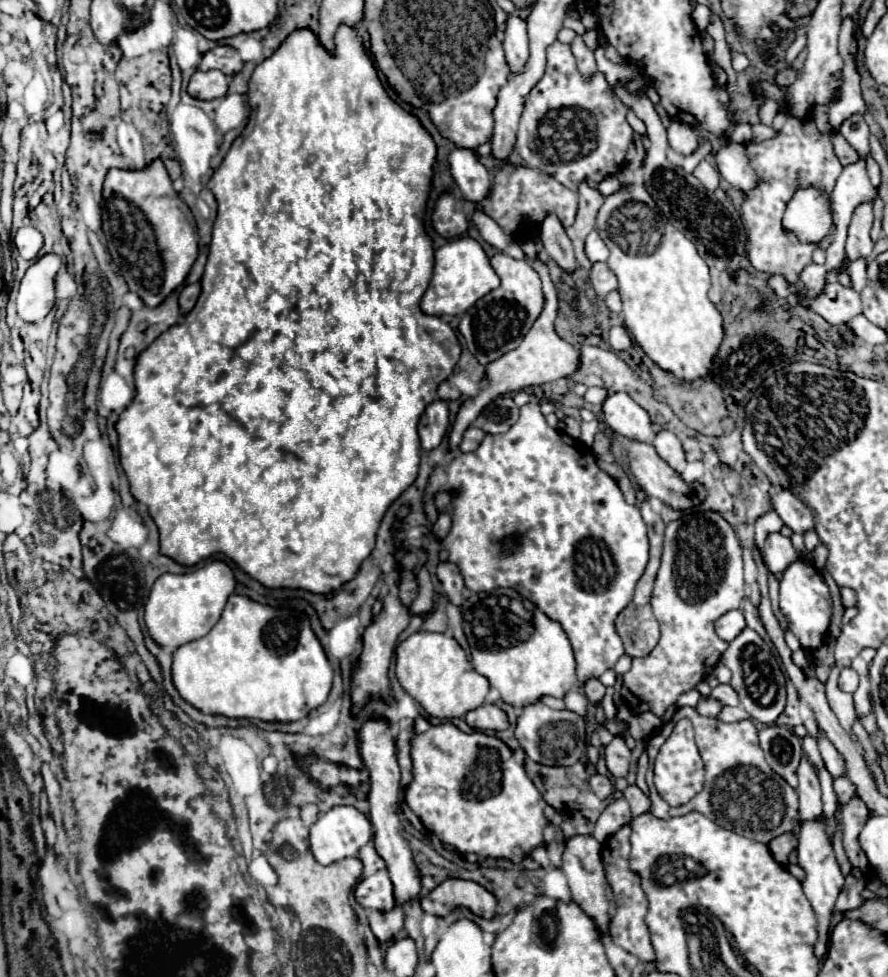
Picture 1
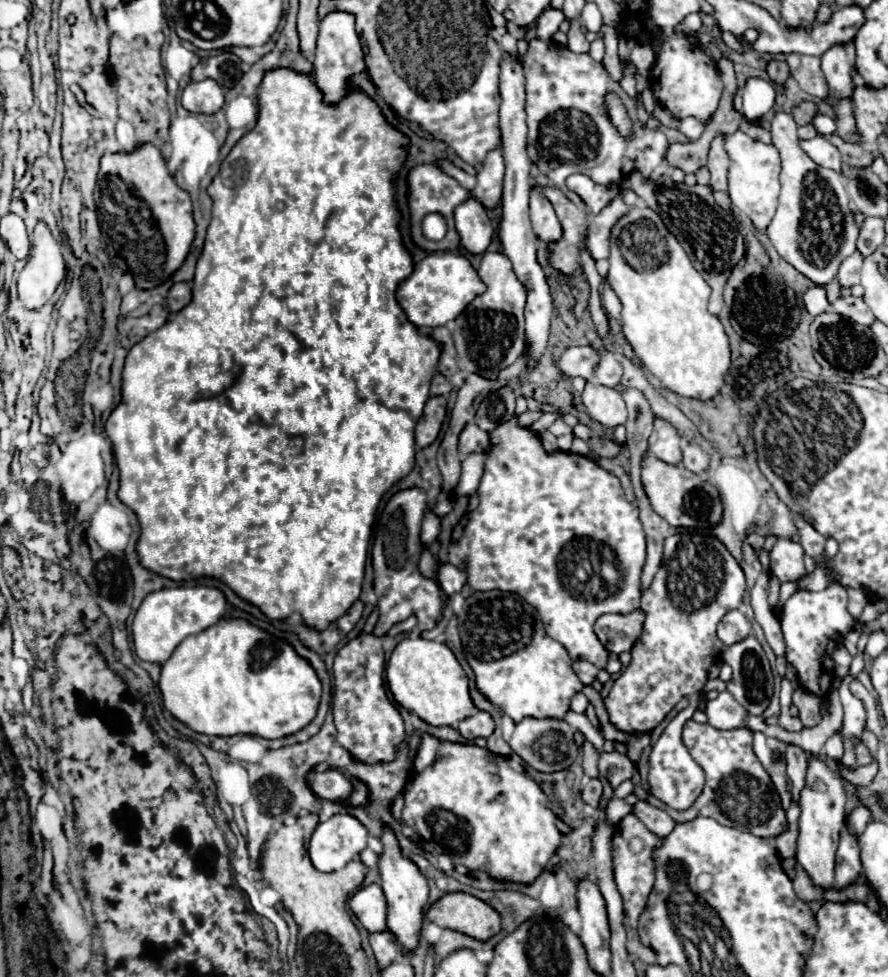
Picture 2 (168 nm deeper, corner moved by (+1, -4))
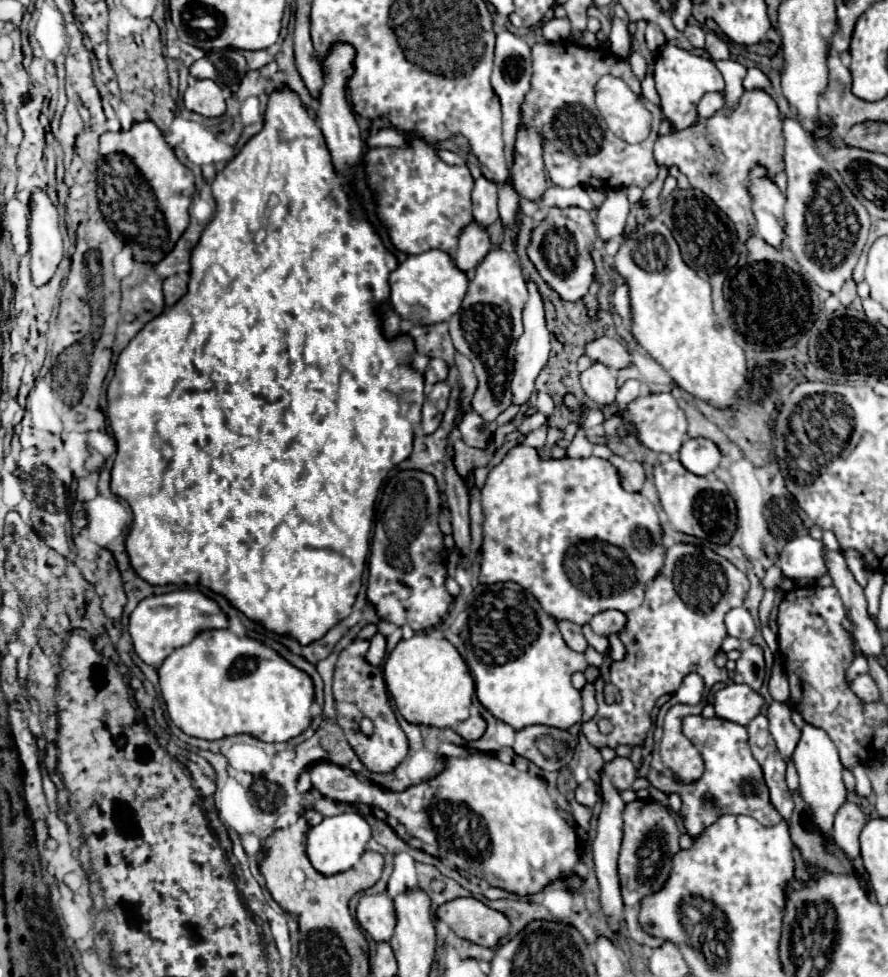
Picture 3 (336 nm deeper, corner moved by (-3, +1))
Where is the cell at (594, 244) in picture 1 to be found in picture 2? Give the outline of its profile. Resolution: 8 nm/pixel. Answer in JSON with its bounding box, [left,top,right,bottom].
[587,192,631,260]

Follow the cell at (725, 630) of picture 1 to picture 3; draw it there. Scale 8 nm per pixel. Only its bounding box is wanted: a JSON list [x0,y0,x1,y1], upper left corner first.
[725,607,757,641]

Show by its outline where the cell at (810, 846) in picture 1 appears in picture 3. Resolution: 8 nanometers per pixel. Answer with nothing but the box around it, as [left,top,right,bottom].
[793,723,847,837]

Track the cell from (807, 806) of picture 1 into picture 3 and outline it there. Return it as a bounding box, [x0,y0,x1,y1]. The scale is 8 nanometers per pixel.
[767,701,801,761]

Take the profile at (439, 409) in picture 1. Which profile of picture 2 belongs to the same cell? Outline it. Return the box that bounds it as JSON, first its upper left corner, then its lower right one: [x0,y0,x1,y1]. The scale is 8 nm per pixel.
[415,396,447,448]

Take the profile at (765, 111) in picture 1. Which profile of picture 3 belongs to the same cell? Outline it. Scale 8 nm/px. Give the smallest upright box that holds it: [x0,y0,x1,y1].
[783,119,871,293]

